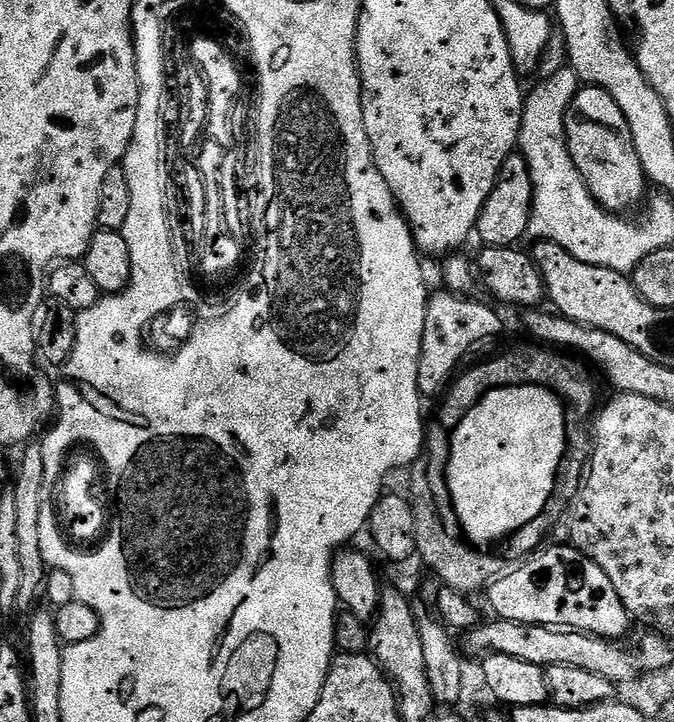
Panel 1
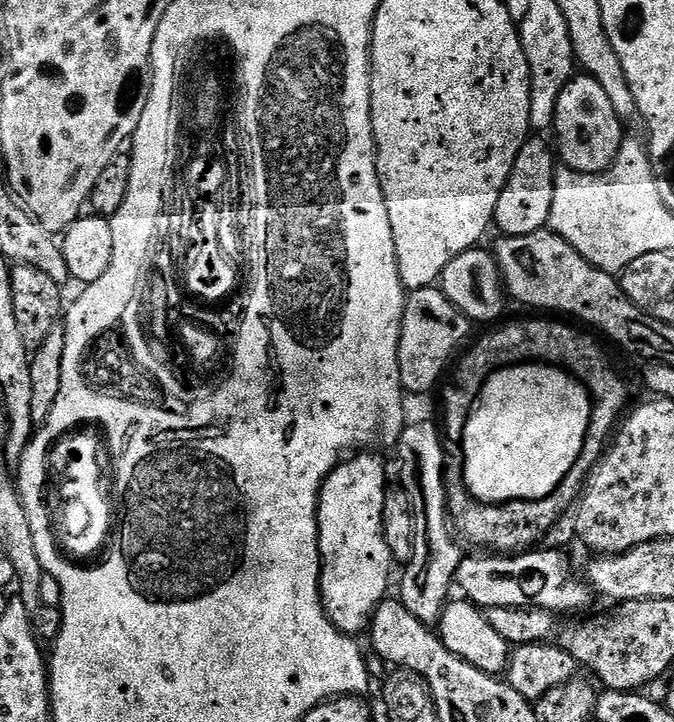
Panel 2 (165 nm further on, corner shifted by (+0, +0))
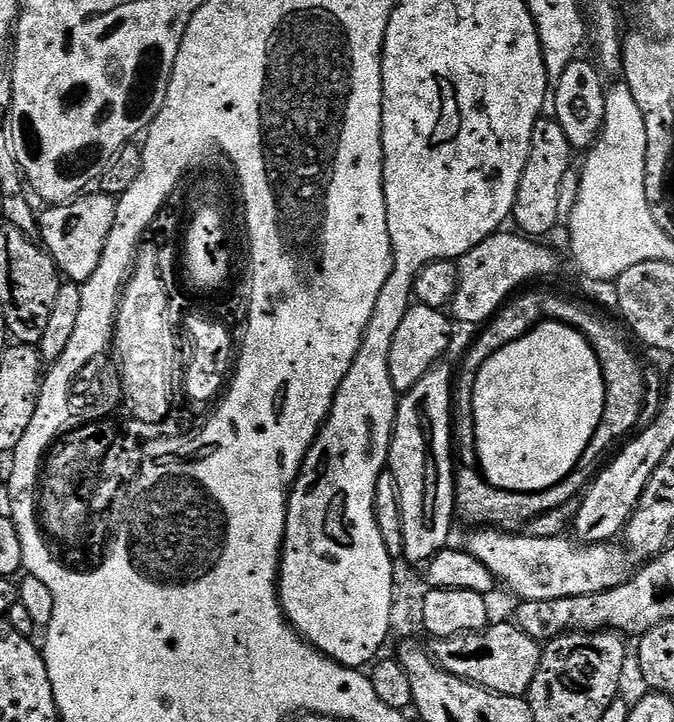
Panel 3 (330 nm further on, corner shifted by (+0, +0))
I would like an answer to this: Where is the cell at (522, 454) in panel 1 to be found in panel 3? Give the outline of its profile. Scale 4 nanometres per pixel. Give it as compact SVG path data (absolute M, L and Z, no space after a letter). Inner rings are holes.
M549 320L539 324L534 331L526 333L518 342L510 342L510 346L502 346L498 354L494 354L478 370L478 378L474 382L474 434L476 435L476 459L480 475L492 486L502 491L540 492L556 484L560 484L568 475L576 471L576 463L582 458L590 438L594 438L594 430L598 430L598 422L602 422L604 409L604 379L602 366L590 346L590 342L576 328L569 324L559 324L557 320Z

